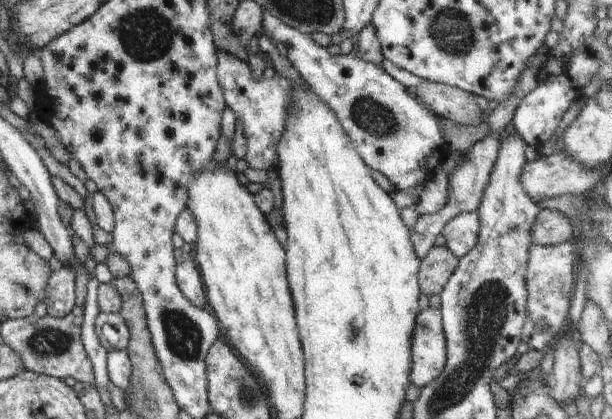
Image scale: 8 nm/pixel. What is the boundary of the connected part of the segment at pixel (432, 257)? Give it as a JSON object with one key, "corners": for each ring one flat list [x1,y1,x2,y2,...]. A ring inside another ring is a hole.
{"corners":[[434,246,420,259,417,275,420,293,428,297,440,294,458,264,459,259,447,247]]}

